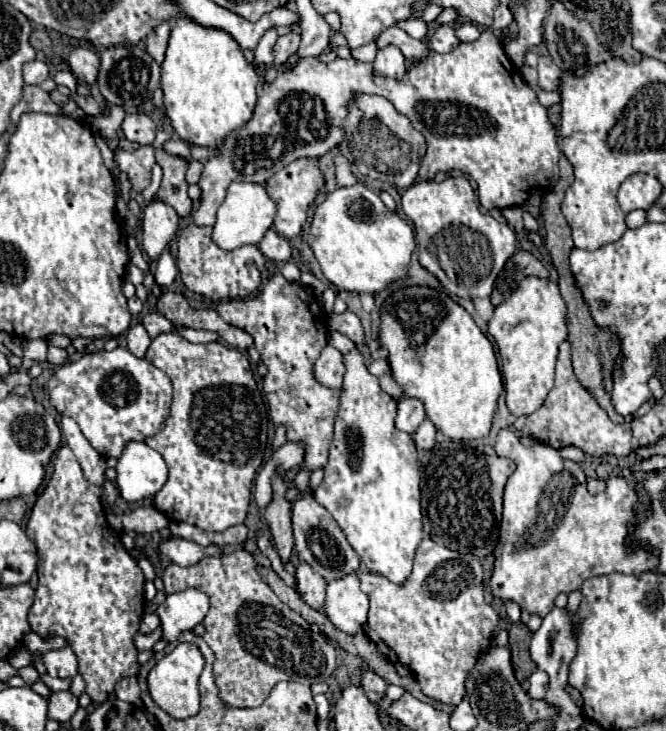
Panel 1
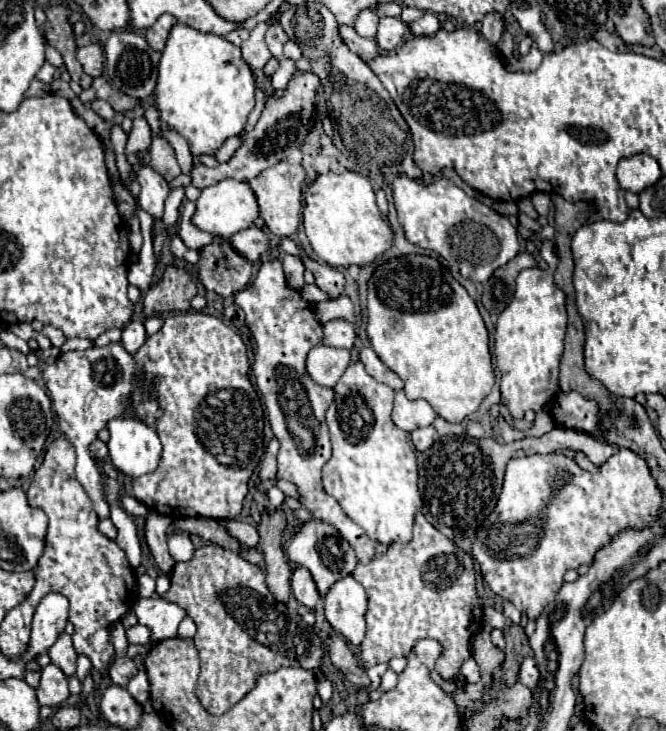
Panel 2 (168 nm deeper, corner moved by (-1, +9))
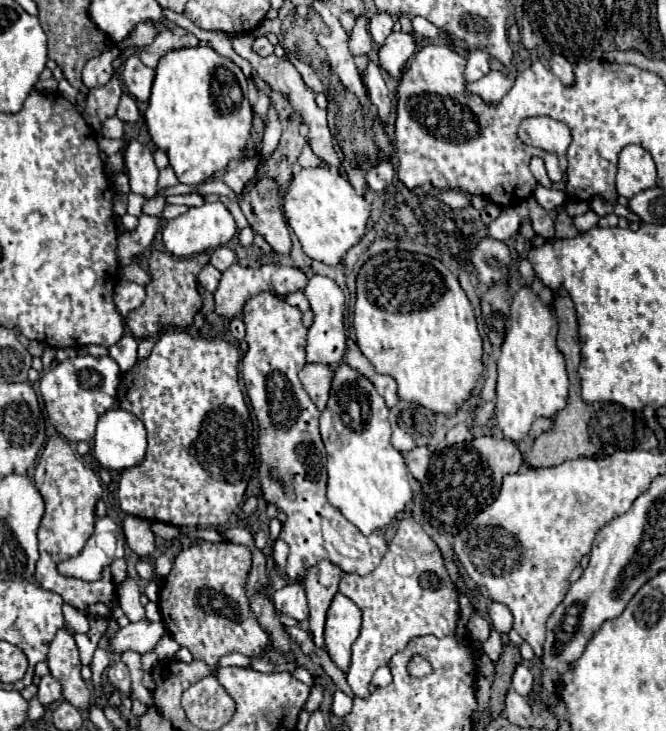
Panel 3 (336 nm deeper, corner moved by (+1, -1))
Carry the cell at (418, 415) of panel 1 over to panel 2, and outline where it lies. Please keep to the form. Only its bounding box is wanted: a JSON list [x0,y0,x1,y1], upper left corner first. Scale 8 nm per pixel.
[392,390,436,432]

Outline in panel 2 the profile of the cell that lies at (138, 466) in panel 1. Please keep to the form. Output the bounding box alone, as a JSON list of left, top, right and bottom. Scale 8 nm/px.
[106,416,162,478]

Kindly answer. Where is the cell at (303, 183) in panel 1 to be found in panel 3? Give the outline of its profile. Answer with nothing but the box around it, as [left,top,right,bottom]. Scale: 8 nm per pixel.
[198,176,292,254]

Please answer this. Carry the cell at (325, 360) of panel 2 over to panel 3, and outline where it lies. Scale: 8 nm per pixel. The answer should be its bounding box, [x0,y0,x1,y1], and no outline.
[300,364,334,410]

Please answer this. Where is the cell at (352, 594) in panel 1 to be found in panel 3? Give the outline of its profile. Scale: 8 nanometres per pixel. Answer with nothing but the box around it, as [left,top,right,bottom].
[326,592,360,670]

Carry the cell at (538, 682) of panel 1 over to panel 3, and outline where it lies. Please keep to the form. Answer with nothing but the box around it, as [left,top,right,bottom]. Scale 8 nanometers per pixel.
[512,664,534,696]

